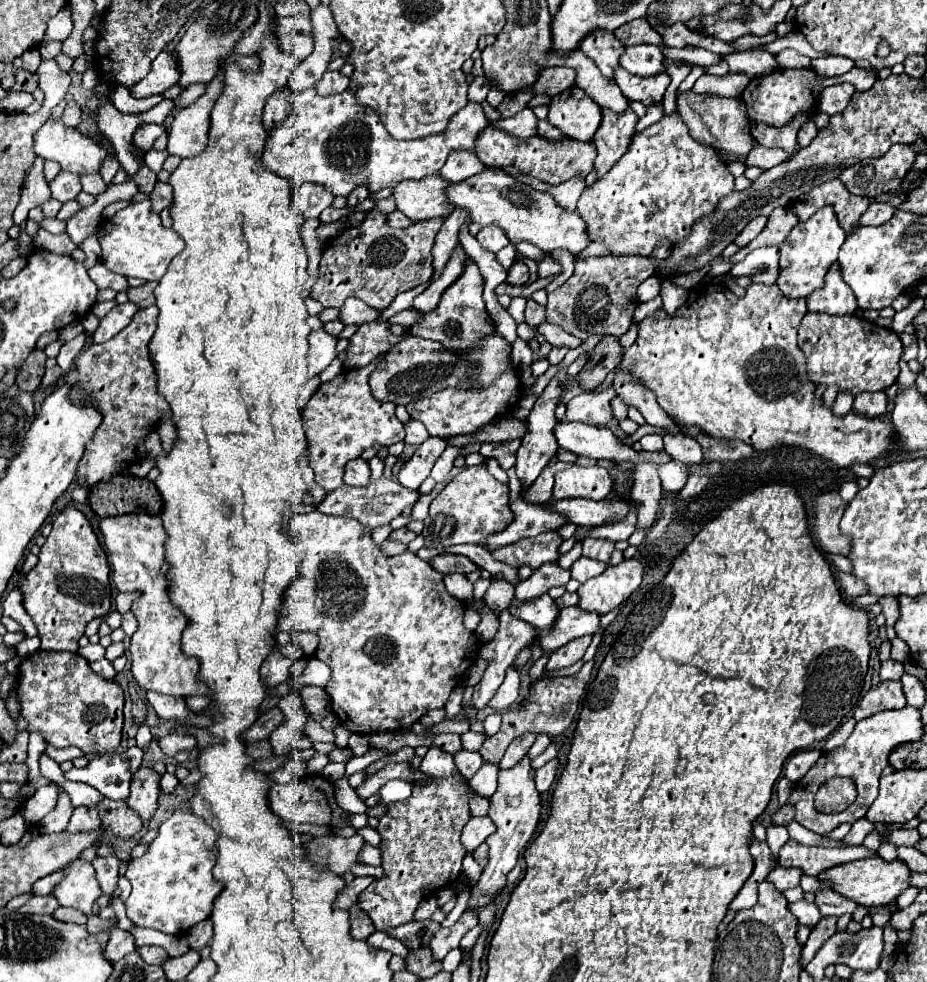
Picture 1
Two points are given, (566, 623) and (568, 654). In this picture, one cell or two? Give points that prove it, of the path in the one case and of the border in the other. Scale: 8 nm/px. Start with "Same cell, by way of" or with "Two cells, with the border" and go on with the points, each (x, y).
Two cells, with the border (546, 669), (549, 657), (553, 651), (560, 649), (563, 645), (568, 645), (571, 641), (576, 640), (576, 638), (593, 634)

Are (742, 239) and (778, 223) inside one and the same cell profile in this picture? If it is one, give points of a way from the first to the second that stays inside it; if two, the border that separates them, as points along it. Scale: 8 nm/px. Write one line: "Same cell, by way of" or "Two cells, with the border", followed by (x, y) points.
Two cells, with the border (740, 248), (745, 248), (749, 243), (753, 242), (753, 239), (756, 239), (761, 234), (761, 231), (767, 226), (768, 216)

